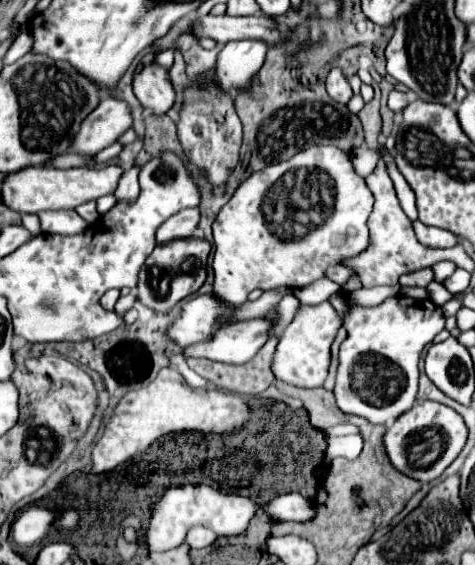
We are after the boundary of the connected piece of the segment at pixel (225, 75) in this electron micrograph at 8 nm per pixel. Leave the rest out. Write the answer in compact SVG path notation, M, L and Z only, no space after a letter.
M237 40L223 46L215 78L223 92L247 88L255 70L263 66L267 44L261 40Z

